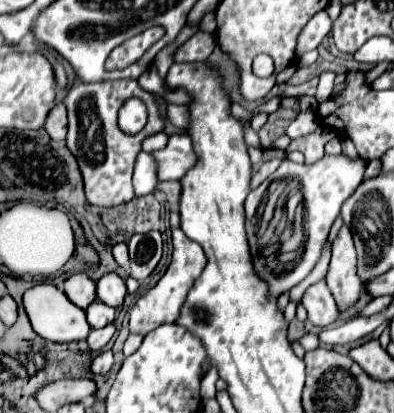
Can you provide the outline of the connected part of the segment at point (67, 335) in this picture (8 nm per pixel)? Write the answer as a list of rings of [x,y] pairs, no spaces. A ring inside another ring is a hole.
[[[37,284],[33,288],[29,288],[23,294],[23,306],[25,312],[29,316],[29,322],[33,326],[33,330],[51,342],[77,342],[77,340],[85,340],[91,326],[87,324],[85,312],[81,308],[77,308],[67,296],[65,292],[61,292],[57,286],[53,284]]]

